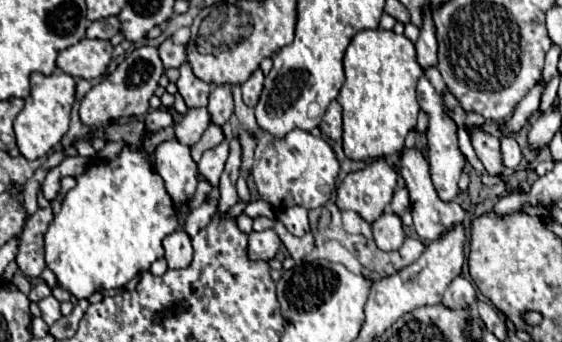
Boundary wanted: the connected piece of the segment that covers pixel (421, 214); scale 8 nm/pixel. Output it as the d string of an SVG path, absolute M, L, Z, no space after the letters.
M407 150L401 156L401 176L405 180L405 186L409 190L409 198L411 198L411 214L413 214L413 222L415 222L415 230L421 238L427 240L439 240L445 232L449 232L455 224L459 224L465 216L465 212L461 210L461 206L453 204L453 202L443 202L437 192L435 186L431 182L429 176L429 164L425 160L425 156L417 150Z

